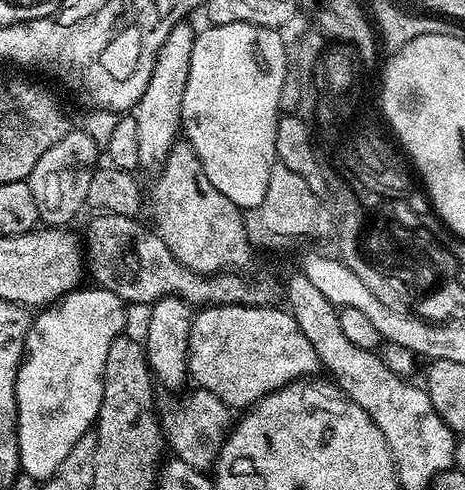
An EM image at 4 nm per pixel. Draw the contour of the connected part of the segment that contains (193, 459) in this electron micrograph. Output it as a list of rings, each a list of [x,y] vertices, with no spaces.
[[[199,388],[193,391],[189,398],[181,402],[176,398],[159,399],[160,426],[164,429],[167,445],[175,457],[181,458],[195,470],[208,472],[215,467],[218,452],[234,425],[234,414],[226,403],[214,396],[214,392]]]

